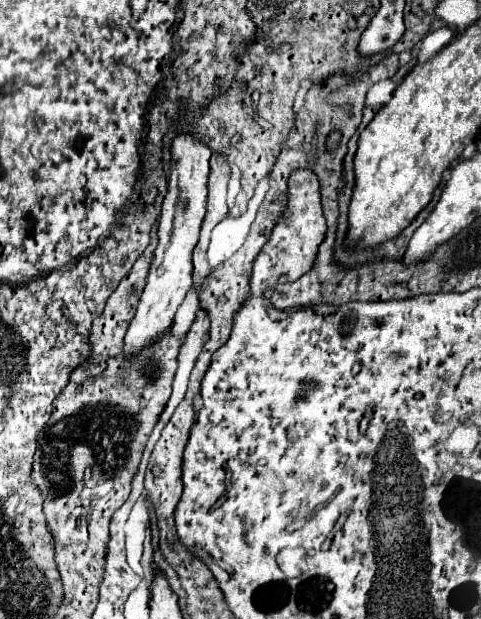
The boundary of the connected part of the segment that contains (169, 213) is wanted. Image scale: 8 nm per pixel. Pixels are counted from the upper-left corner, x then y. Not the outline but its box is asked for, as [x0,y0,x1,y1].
[124,135,212,355]

